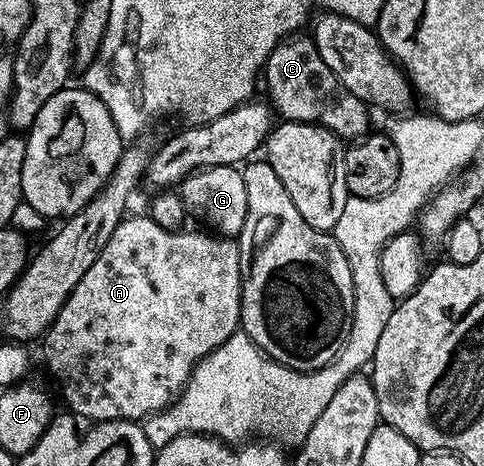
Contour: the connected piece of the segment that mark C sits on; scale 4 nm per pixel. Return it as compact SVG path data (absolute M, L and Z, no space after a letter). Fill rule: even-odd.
M308 34L288 35L270 53L263 68L263 87L269 90L268 102L282 120L291 123L314 123L327 129L342 141L356 141L370 130L370 108L362 99L355 97L355 93L351 93L351 89L347 89L347 85L343 85L343 81L339 81L339 77L335 77L335 73L331 73L331 69L327 69L327 65L323 65L323 61L319 57L319 49L313 44L313 40Z

